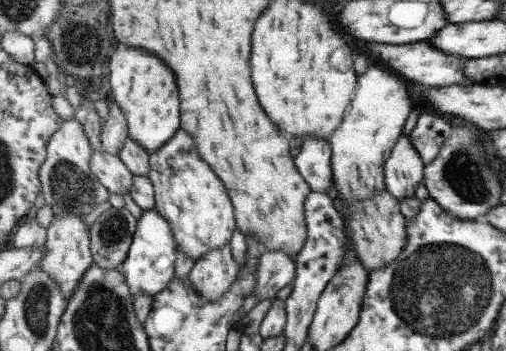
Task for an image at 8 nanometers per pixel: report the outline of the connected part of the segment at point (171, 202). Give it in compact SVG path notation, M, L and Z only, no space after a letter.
M179 129L165 147L152 153L149 178L155 189L156 209L170 222L174 238L178 239L177 249L191 256L194 263L230 243L237 228L233 199L222 179L199 153L193 135Z

